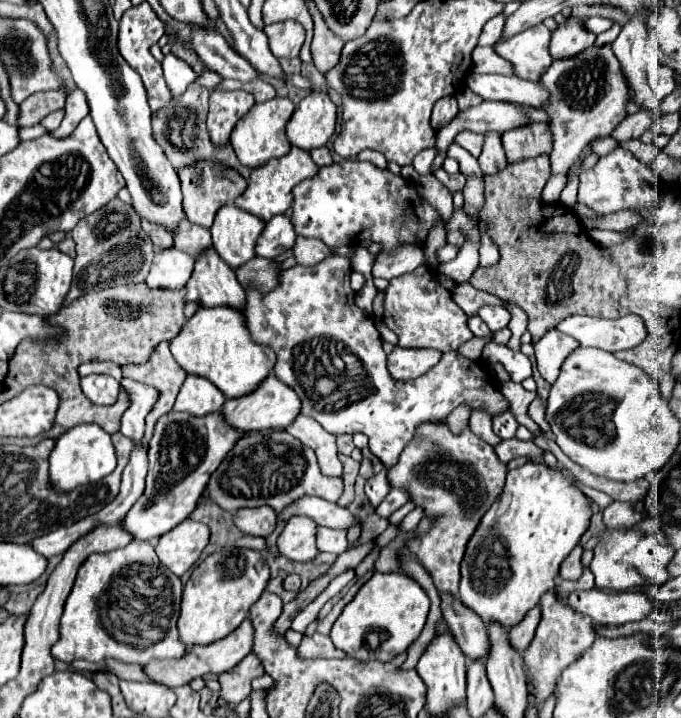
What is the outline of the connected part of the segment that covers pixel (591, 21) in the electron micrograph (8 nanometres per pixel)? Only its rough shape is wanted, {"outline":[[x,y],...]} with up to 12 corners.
{"outline":[[585,18],[583,28],[591,34],[601,34],[611,28],[607,18]]}

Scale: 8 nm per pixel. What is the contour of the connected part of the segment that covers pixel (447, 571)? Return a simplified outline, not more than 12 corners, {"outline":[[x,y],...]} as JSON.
{"outline":[[423,422],[387,480],[433,526],[405,548],[457,596],[507,464],[471,430]]}

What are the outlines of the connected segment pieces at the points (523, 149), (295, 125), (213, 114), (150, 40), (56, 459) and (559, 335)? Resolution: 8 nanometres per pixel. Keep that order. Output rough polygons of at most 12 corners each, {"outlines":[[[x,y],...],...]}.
{"outlines":[[[547,124],[511,130],[501,136],[507,162],[551,152]],[[311,92],[287,124],[293,146],[325,146],[337,108],[325,92]],[[243,90],[211,92],[207,128],[227,144],[255,104]],[[149,2],[129,8],[119,52],[143,78],[153,112],[171,102],[161,62],[149,52],[165,34]],[[79,424],[49,456],[59,492],[101,480],[117,466],[111,434]],[[557,328],[537,344],[537,370],[555,382],[579,342]]]}

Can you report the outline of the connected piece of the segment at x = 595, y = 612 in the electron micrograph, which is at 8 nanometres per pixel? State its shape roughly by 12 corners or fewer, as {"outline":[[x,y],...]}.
{"outline":[[571,592],[569,608],[601,626],[641,620],[655,608],[643,592]]}

